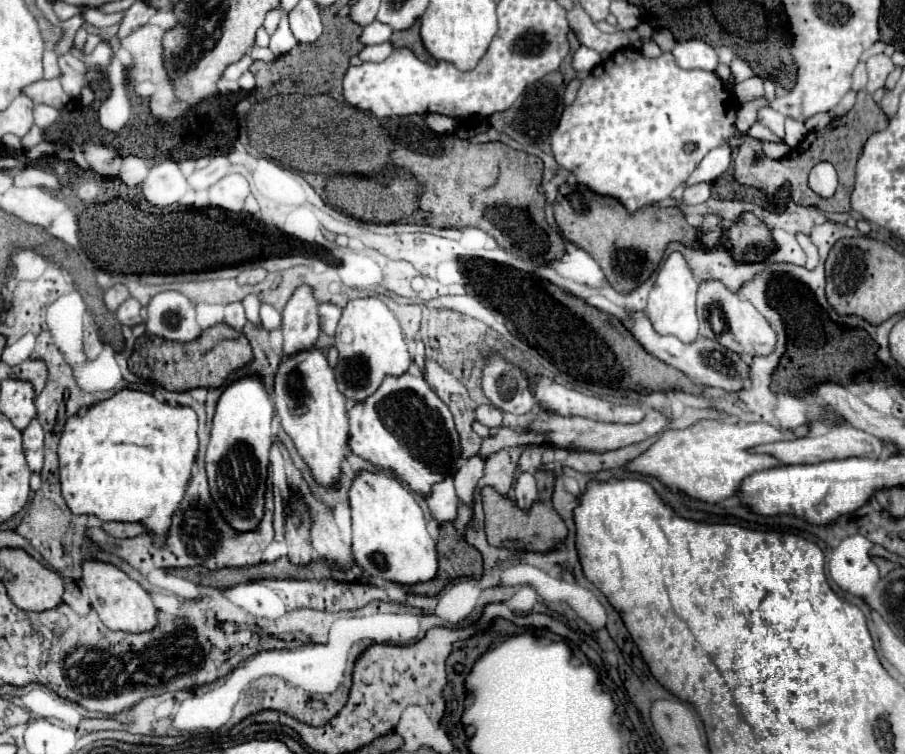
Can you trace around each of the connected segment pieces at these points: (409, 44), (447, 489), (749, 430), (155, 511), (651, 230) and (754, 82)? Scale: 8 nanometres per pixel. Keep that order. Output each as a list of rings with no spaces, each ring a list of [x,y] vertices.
[[[414,25],[414,27],[406,29],[406,31],[394,33],[392,39],[390,39],[390,43],[392,43],[394,47],[406,47],[406,49],[410,49],[418,59],[422,59],[422,61],[426,61],[426,63],[432,63],[430,53],[428,53],[428,51],[424,49],[424,45],[422,45],[418,25]]]
[[[446,479],[444,483],[434,485],[432,493],[426,497],[426,503],[428,503],[428,507],[432,511],[432,517],[438,523],[438,527],[442,527],[444,523],[456,521],[458,497],[456,497],[454,485],[452,485],[450,479]]]
[[[702,419],[692,427],[680,431],[676,429],[664,431],[650,449],[646,449],[636,459],[628,461],[624,469],[630,473],[656,477],[666,487],[674,485],[690,499],[704,503],[720,503],[722,499],[732,497],[740,487],[742,479],[746,479],[748,475],[778,465],[778,461],[770,455],[748,453],[750,447],[782,439],[798,439],[806,437],[808,433],[810,433],[808,425],[802,425],[796,431],[786,431],[786,429],[776,429],[768,423],[720,423],[720,421]]]
[[[122,389],[118,391],[116,395],[112,395],[110,399],[102,401],[102,403],[96,403],[92,405],[84,417],[70,417],[66,421],[66,427],[62,431],[62,437],[60,437],[60,445],[58,445],[58,459],[60,459],[60,483],[62,483],[62,495],[64,495],[64,501],[68,505],[68,509],[74,513],[74,515],[96,515],[100,521],[126,521],[126,523],[142,523],[146,525],[146,529],[152,533],[154,537],[154,545],[164,545],[166,543],[166,533],[170,531],[170,521],[172,521],[172,515],[176,513],[182,497],[184,497],[184,491],[186,491],[186,485],[190,481],[190,471],[192,471],[192,465],[194,465],[194,459],[196,459],[196,453],[198,453],[198,435],[196,435],[196,427],[198,427],[198,419],[196,419],[196,413],[190,409],[190,407],[170,407],[166,403],[160,403],[154,395],[150,393],[144,393],[144,391],[134,391],[134,389]]]
[[[564,183],[558,191],[554,213],[564,239],[572,241],[574,245],[590,253],[618,293],[628,293],[634,287],[638,287],[640,281],[648,279],[652,275],[650,269],[654,269],[660,263],[664,249],[670,241],[682,241],[686,247],[692,249],[706,249],[698,241],[696,227],[690,225],[690,235],[682,227],[688,223],[678,207],[644,207],[636,213],[626,213],[620,201],[612,197],[596,195],[582,185]]]
[[[760,77],[746,79],[746,81],[742,81],[738,87],[734,87],[734,93],[736,93],[736,99],[738,99],[740,103],[752,101],[754,97],[764,95],[764,89],[762,89],[762,79],[760,79]]]

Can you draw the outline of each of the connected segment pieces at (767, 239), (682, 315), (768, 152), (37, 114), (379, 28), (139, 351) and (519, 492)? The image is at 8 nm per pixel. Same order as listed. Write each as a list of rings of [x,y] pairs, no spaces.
[[[742,213],[736,225],[722,233],[722,239],[740,263],[762,263],[776,249],[770,229],[752,213]]]
[[[672,253],[662,265],[656,283],[648,297],[646,315],[650,317],[656,333],[674,335],[682,343],[694,343],[698,339],[698,317],[696,317],[696,291],[698,281],[694,279],[688,263],[680,253]]]
[[[760,139],[760,145],[762,145],[762,155],[756,155],[756,161],[754,163],[758,163],[760,157],[766,157],[766,159],[782,159],[790,151],[790,145],[786,145],[782,141],[762,141]]]
[[[36,105],[34,107],[34,121],[40,129],[50,127],[56,119],[58,119],[58,111],[54,107],[50,107],[50,105]]]
[[[378,21],[370,23],[364,27],[362,35],[358,37],[360,43],[364,45],[376,45],[376,43],[384,43],[386,41],[386,25],[380,25]]]
[[[218,323],[190,343],[168,343],[152,335],[140,337],[130,359],[130,371],[138,377],[156,381],[168,391],[190,391],[196,387],[220,387],[234,371],[242,369],[252,359],[252,347],[244,333]]]
[[[522,473],[518,477],[518,481],[516,481],[514,493],[516,493],[516,505],[522,511],[528,511],[532,507],[532,503],[536,501],[536,481],[534,481],[534,475],[532,473]]]

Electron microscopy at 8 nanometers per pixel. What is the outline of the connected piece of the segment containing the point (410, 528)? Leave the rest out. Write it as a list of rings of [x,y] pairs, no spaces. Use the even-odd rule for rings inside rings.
[[[362,471],[354,479],[350,489],[350,509],[352,509],[352,553],[364,575],[376,583],[400,583],[416,585],[432,581],[438,571],[436,543],[426,529],[426,519],[412,491],[386,473]]]

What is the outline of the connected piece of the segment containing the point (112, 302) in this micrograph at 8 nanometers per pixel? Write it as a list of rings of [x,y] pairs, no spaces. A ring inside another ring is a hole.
[[[114,285],[104,293],[104,303],[106,303],[108,311],[114,313],[118,309],[118,305],[122,305],[122,301],[126,301],[128,297],[130,297],[130,293],[124,285]]]

